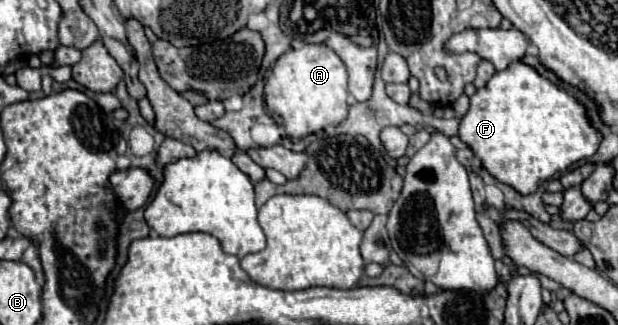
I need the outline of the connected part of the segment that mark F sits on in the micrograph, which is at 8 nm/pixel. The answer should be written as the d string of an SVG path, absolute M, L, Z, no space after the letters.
M514 62L506 70L496 72L488 84L470 98L470 108L458 126L458 136L480 158L484 170L488 170L498 182L512 186L522 196L536 192L536 188L556 172L566 172L574 162L590 158L602 140L602 136L590 126L586 110L568 92L556 88L522 62Z

